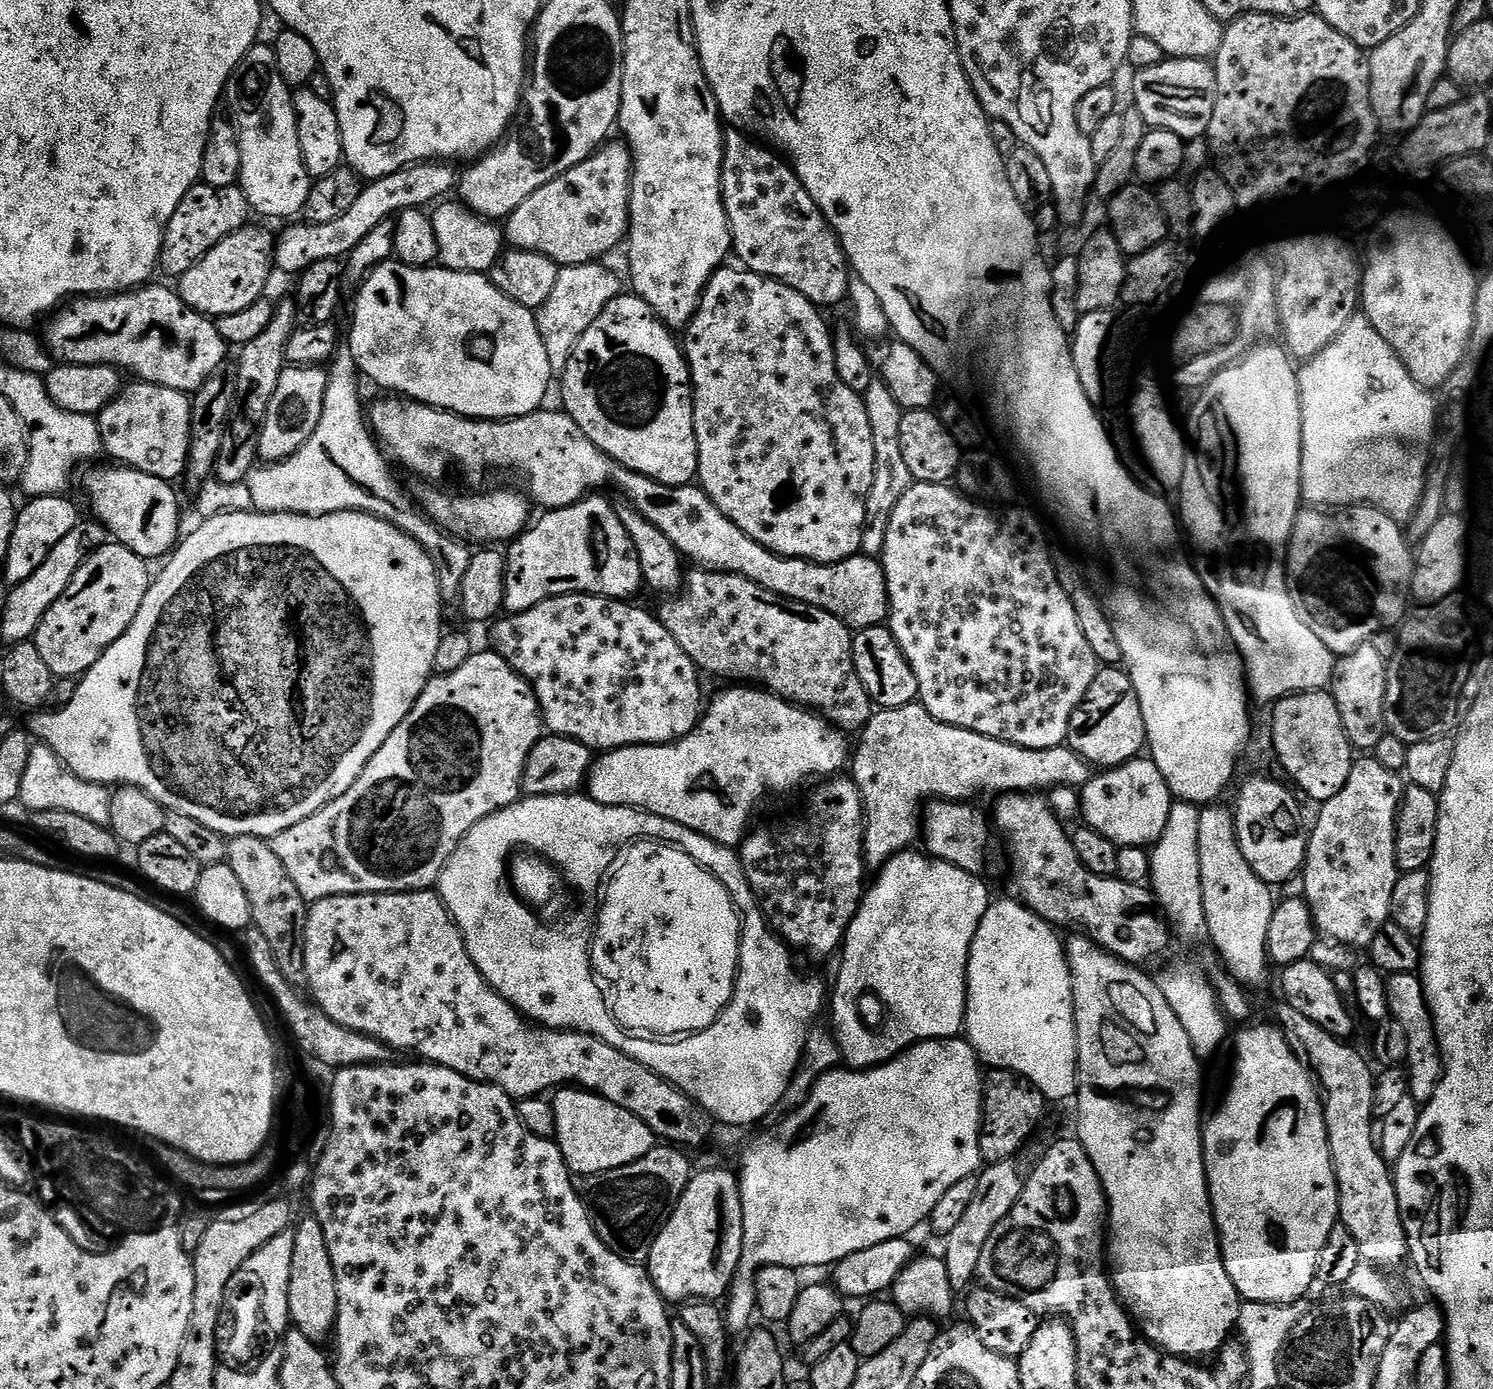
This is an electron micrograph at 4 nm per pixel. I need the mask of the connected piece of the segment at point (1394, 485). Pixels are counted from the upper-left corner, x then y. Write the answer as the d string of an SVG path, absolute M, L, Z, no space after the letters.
M1363 314L1353 316L1346 326L1346 330L1342 330L1342 334L1338 334L1338 338L1334 338L1334 342L1330 342L1330 346L1326 346L1326 350L1322 350L1312 360L1307 361L1299 369L1298 375L1300 377L1300 405L1302 406L1301 497L1309 505L1323 506L1328 510L1343 510L1349 506L1371 506L1382 510L1397 522L1411 521L1418 502L1422 498L1426 469L1428 469L1433 440L1438 431L1437 397L1414 379L1410 370L1406 370L1406 366L1398 358L1398 354L1394 354L1390 342L1386 342L1386 338L1382 338L1382 334L1378 334L1378 330L1374 330L1372 323Z

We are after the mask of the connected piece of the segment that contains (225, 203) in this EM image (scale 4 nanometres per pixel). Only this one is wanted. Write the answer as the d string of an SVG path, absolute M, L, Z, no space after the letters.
M198 182L182 198L178 210L170 218L164 231L164 241L160 251L159 271L168 276L179 278L186 274L200 259L206 255L222 238L234 234L249 223L250 209L244 192L238 186L215 188L209 184Z

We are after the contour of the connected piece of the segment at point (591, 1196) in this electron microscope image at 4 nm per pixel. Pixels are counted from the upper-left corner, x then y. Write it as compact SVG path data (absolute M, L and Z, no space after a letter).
M654 1146L638 1162L614 1170L583 1177L579 1181L580 1200L586 1206L594 1234L618 1258L631 1264L647 1265L660 1228L675 1208L694 1175L694 1167L676 1146Z

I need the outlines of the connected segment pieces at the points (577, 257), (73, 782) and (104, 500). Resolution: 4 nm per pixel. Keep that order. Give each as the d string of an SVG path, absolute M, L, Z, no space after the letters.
M609 139L577 168L534 190L510 213L502 224L505 245L541 252L561 266L603 261L607 252L625 243L631 187L632 153L623 139Z
M40 742L30 750L30 762L26 762L26 774L22 774L22 790L19 803L28 807L29 813L66 810L66 814L79 814L90 818L90 822L111 825L110 806L112 792L105 785L86 782L72 773L68 767L50 750L48 745Z
M111 466L96 468L84 476L84 488L92 503L91 515L108 530L113 541L155 562L177 547L180 532L180 500L171 483L140 472L137 468Z

